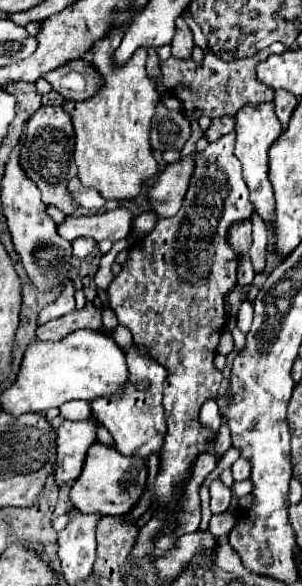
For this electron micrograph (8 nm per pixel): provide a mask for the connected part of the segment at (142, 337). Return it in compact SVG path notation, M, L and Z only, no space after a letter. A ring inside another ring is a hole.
M232 132L212 142L204 152L196 152L196 168L180 212L172 218L158 220L156 228L130 250L128 262L122 266L122 272L112 280L108 288L110 308L116 312L118 322L130 328L130 332L134 334L134 342L138 346L150 348L154 360L158 360L168 370L168 378L164 382L164 400L162 400L168 430L164 448L160 452L162 456L160 474L152 488L152 500L158 500L160 506L168 504L168 500L172 498L174 484L178 482L184 484L184 480L188 478L188 470L192 468L192 462L200 452L206 450L204 446L212 438L212 432L198 422L198 412L208 398L218 396L222 380L222 372L214 368L212 360L216 356L218 338L226 322L224 296L236 286L236 266L238 266L238 256L228 246L226 234L234 222L252 216L252 204L248 200L248 188L242 180L242 168L232 152L234 142L236 138Z

